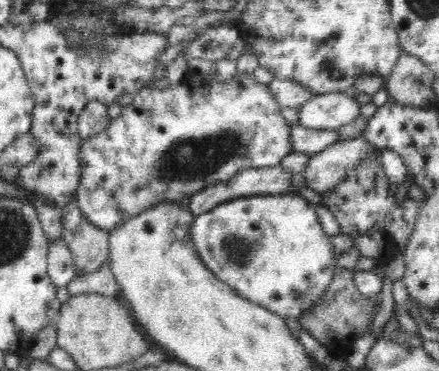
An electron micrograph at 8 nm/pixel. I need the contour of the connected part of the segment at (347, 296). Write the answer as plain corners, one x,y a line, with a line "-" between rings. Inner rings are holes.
336,269
332,281
322,295
322,299
300,317
300,324
304,330
310,333
320,344
331,353
340,353
349,351
349,345
355,343
355,340
362,337
368,329
375,315
372,314
375,300
363,296
354,285
355,271
350,269

